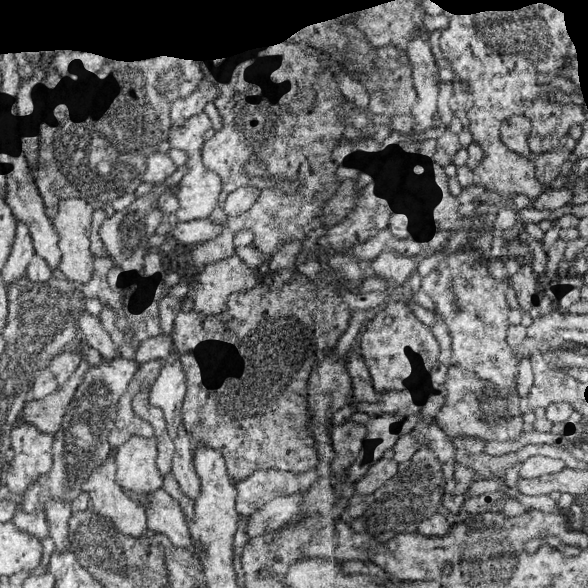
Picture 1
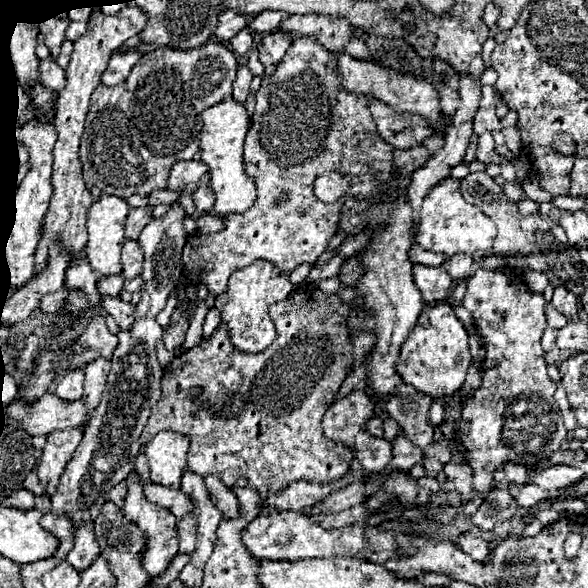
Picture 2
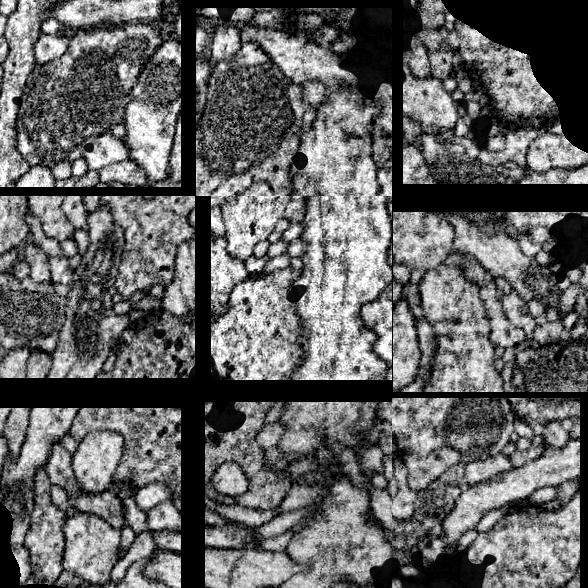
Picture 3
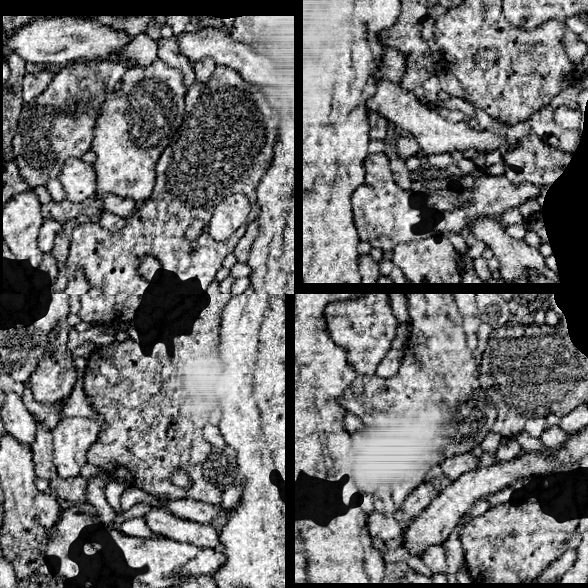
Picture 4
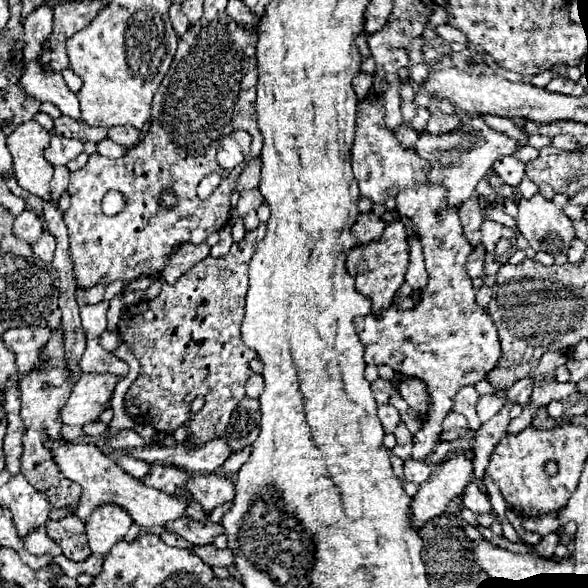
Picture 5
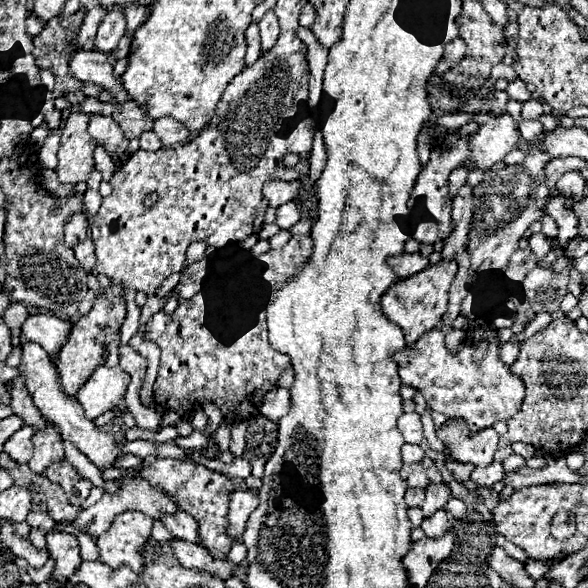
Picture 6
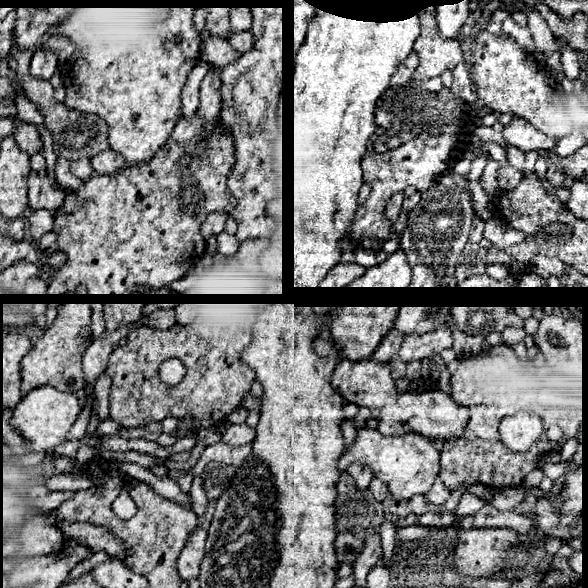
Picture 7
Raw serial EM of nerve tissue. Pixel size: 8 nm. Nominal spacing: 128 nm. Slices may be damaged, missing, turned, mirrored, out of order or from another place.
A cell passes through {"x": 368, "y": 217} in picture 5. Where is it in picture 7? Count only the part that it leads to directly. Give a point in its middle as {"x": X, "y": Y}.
{"x": 340, "y": 274}

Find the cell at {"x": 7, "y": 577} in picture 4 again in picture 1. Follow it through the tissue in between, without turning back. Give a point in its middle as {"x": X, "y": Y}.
{"x": 58, "y": 513}

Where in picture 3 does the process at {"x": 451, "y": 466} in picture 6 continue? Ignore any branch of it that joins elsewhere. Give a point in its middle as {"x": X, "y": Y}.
{"x": 456, "y": 476}

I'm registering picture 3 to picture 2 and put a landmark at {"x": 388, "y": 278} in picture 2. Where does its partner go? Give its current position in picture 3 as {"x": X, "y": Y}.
{"x": 356, "y": 251}

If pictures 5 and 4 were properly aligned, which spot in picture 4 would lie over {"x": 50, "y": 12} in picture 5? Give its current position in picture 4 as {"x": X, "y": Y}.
{"x": 45, "y": 79}

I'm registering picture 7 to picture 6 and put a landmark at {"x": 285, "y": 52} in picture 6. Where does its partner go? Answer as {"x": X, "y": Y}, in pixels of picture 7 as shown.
{"x": 232, "y": 87}

